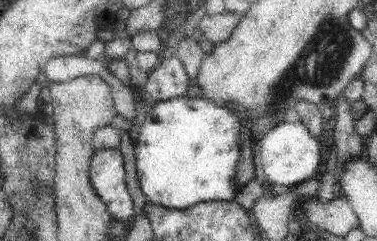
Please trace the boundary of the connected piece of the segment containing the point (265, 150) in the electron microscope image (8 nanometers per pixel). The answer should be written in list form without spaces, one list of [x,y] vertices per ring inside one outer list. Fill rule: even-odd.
[[[284,121],[278,125],[262,138],[260,162],[262,162],[268,183],[294,187],[314,177],[318,172],[320,148],[318,141],[311,137],[301,121],[295,123]]]

